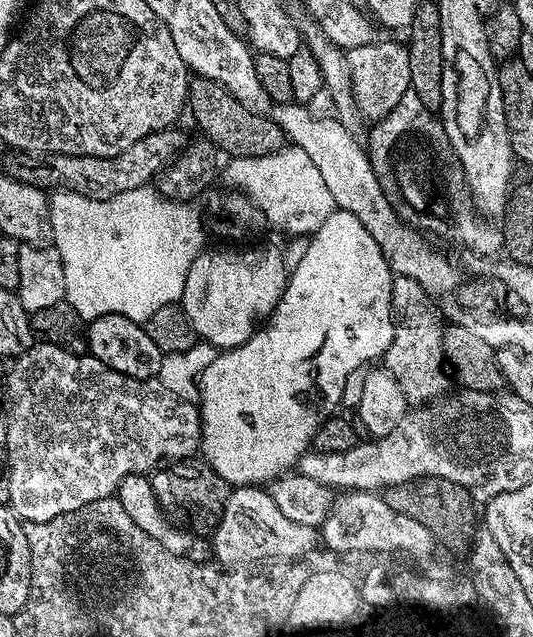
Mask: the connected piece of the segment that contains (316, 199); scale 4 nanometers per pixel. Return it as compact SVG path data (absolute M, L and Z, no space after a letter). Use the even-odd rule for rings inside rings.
M287 144L282 150L269 156L260 158L231 158L227 166L228 187L242 190L247 197L251 198L261 208L268 223L272 227L276 226L279 230L284 230L287 236L310 236L329 220L331 211L336 209L333 196L329 196L329 187L325 185L325 180L321 172L317 172L317 167L313 165L313 160L309 160L309 155L301 152L301 148Z

